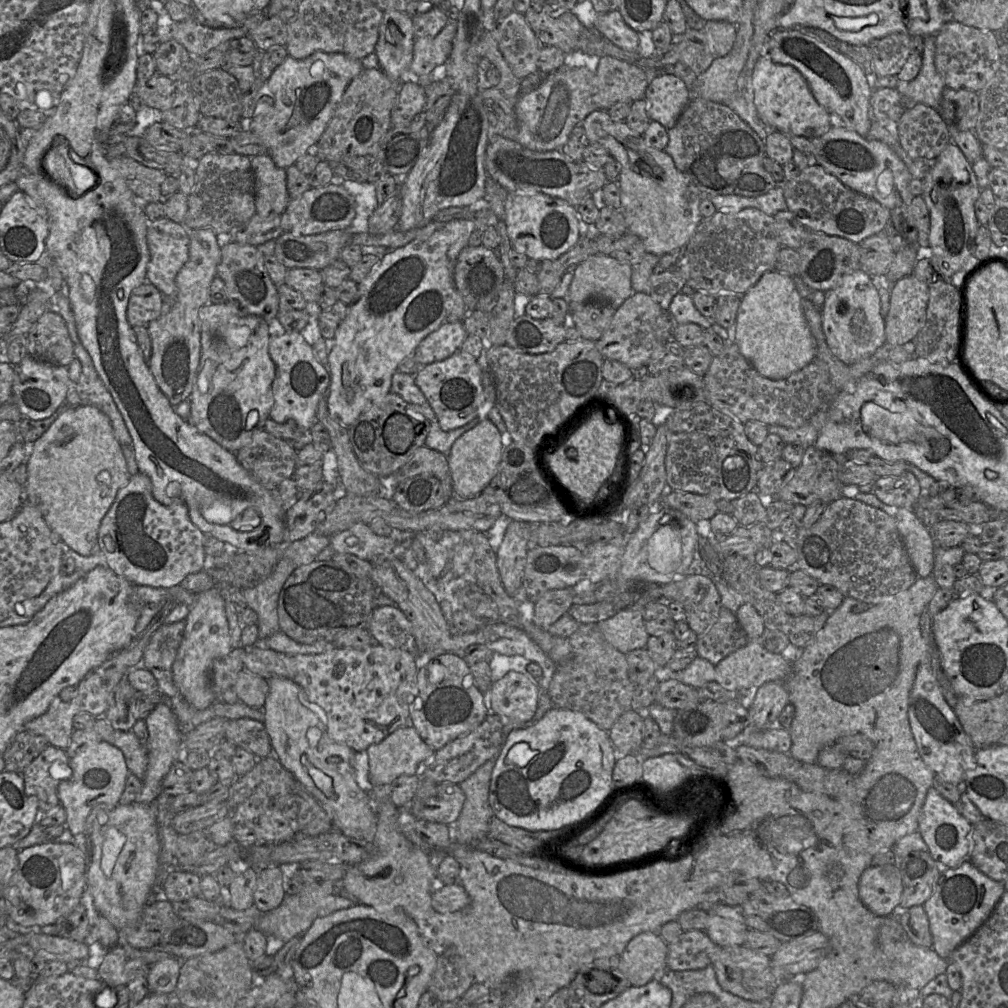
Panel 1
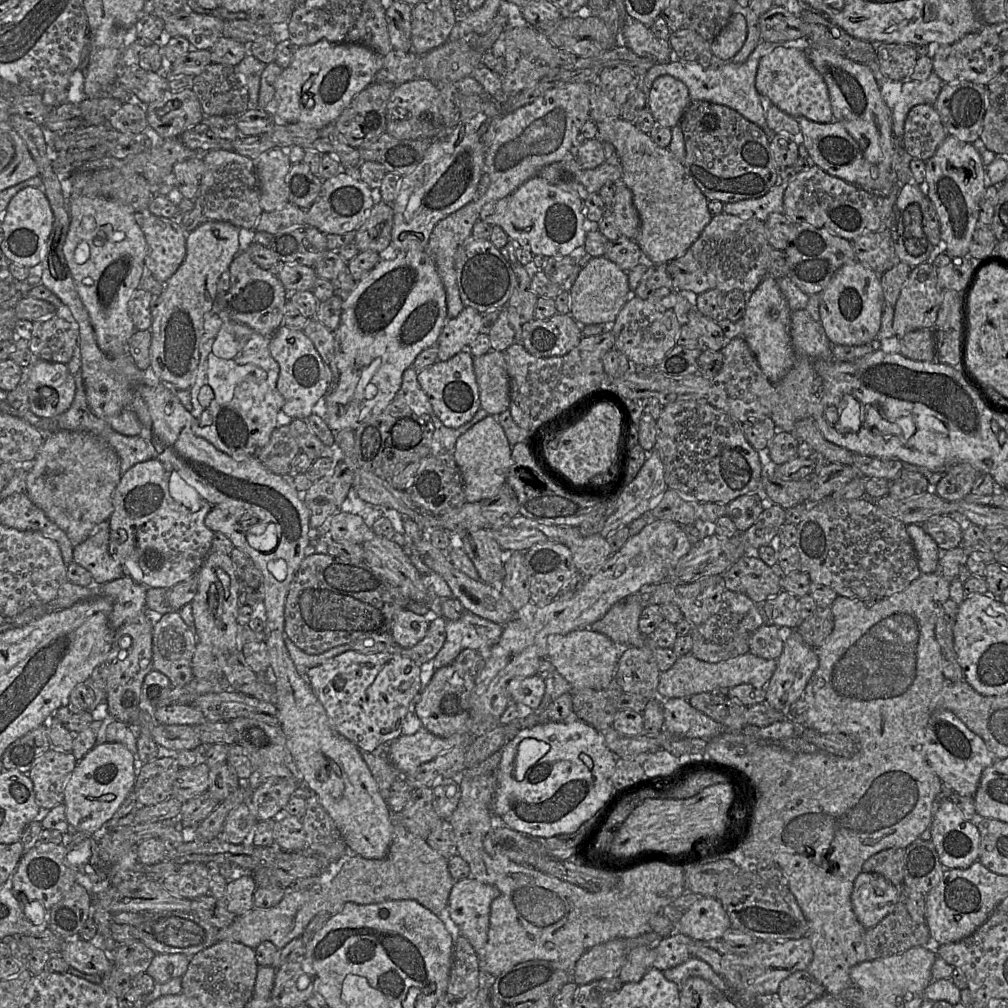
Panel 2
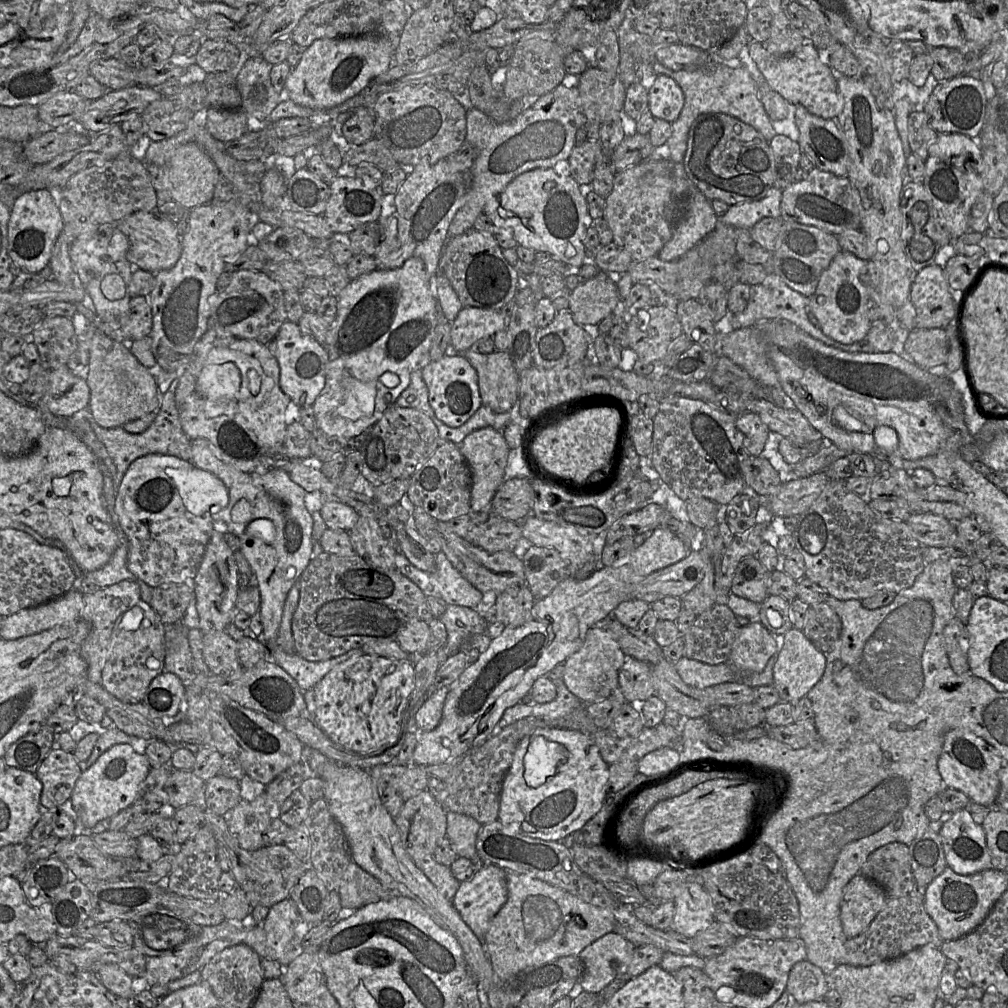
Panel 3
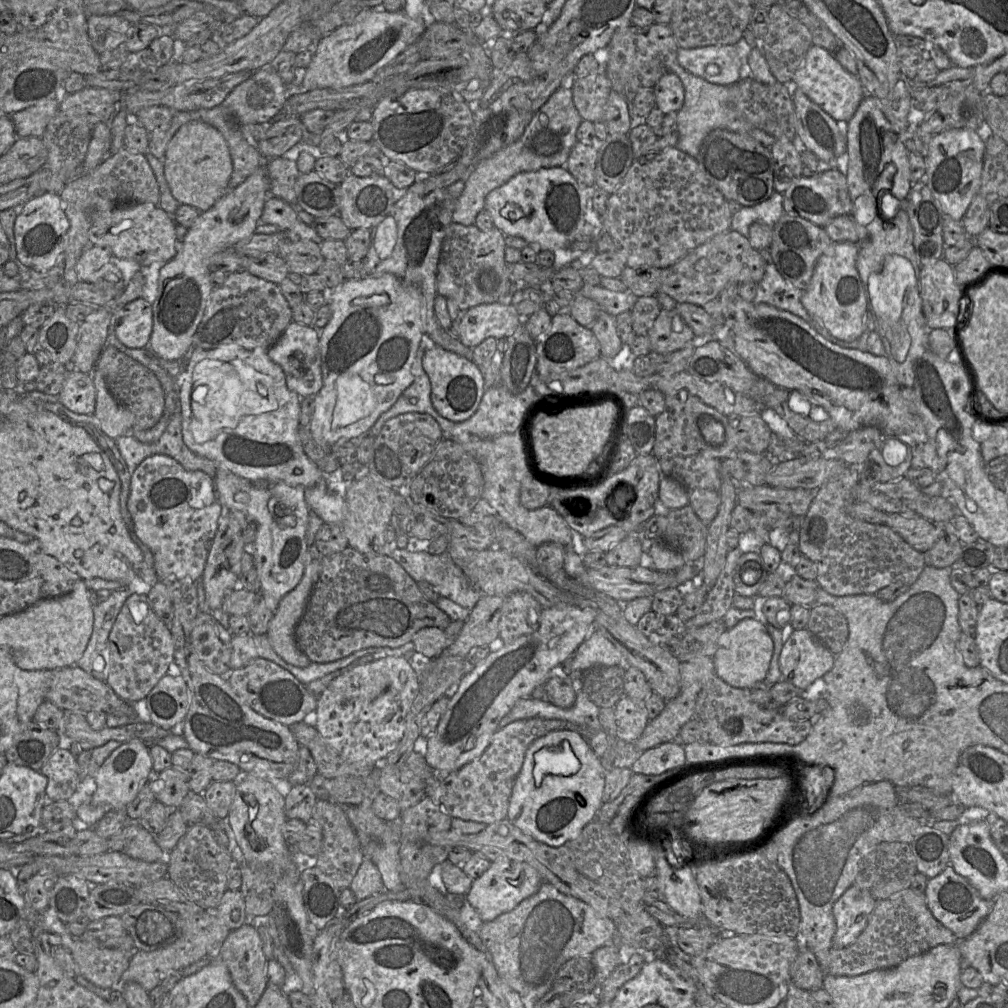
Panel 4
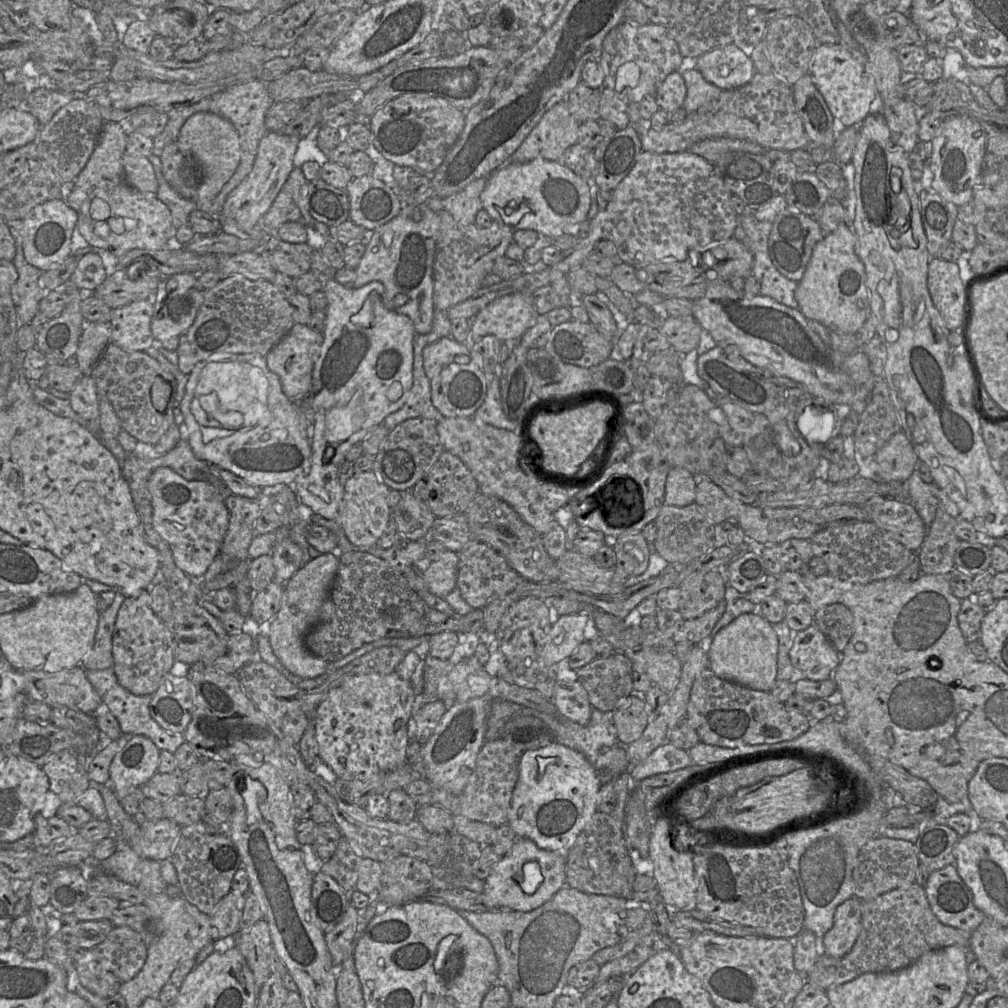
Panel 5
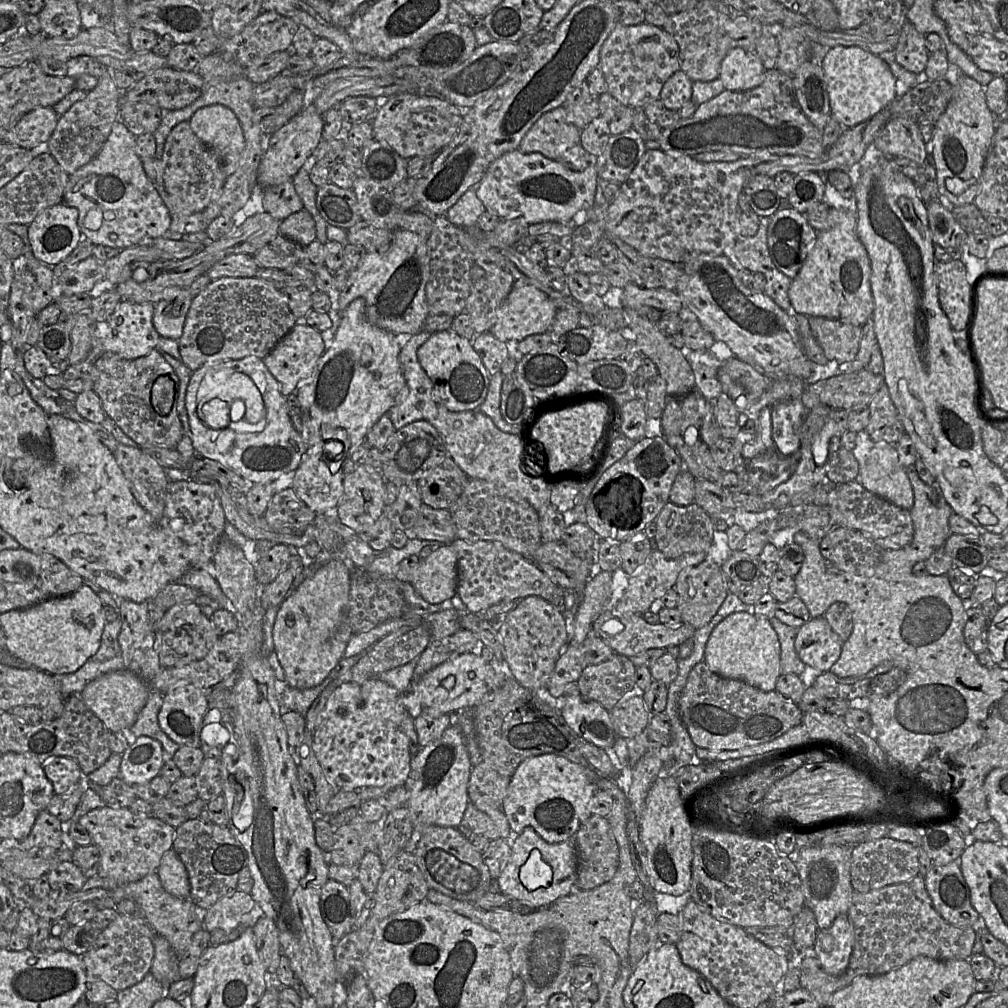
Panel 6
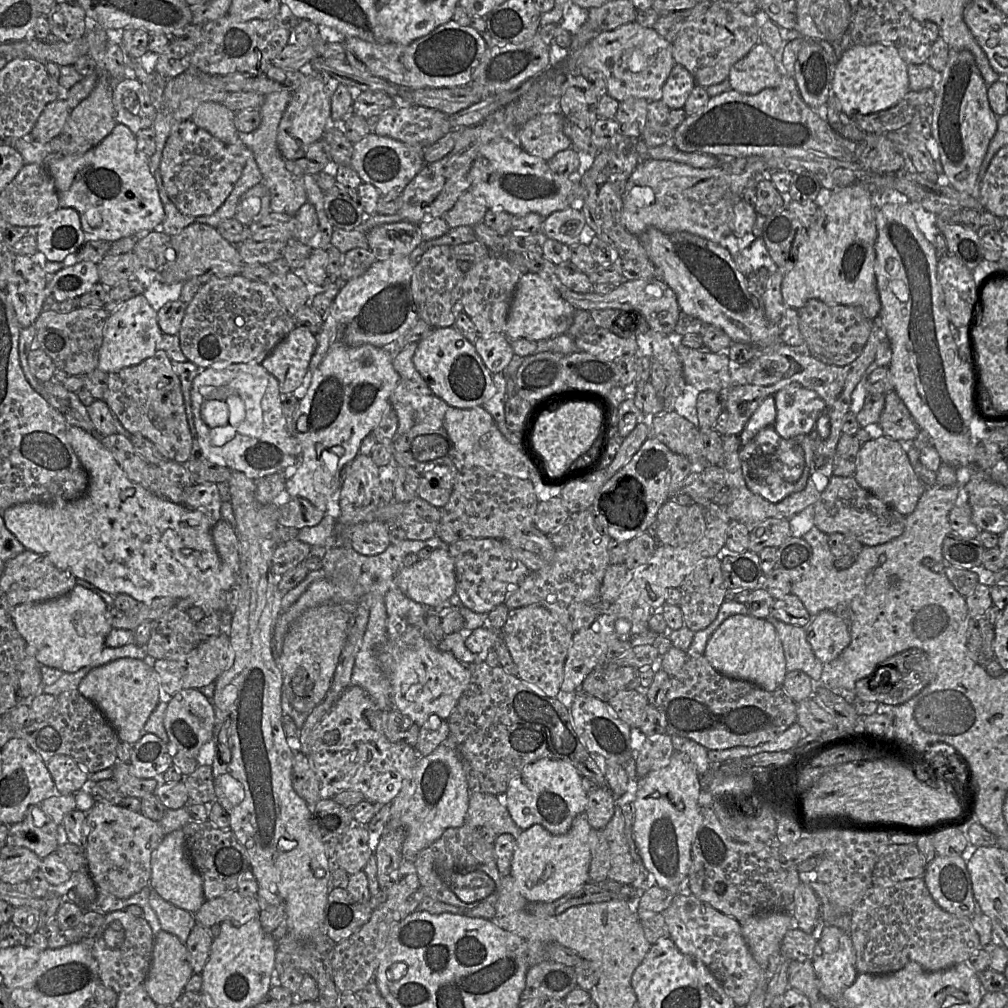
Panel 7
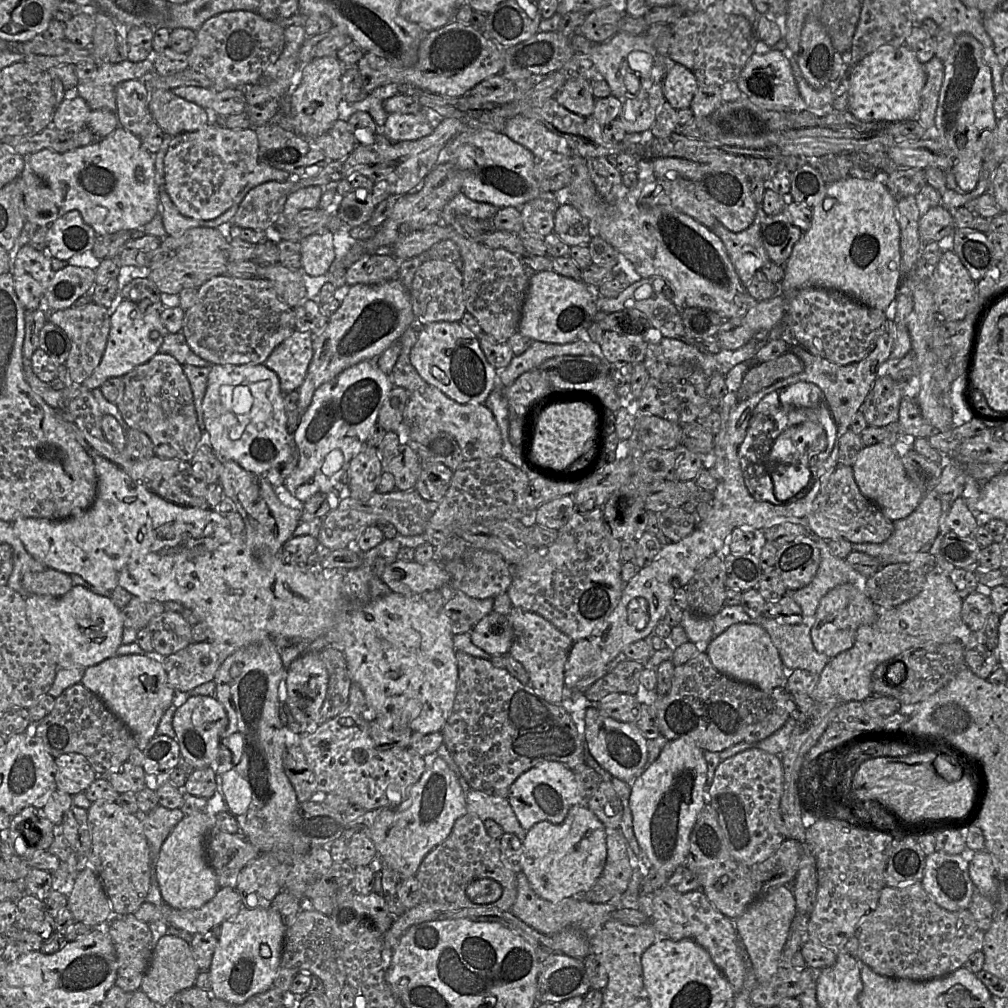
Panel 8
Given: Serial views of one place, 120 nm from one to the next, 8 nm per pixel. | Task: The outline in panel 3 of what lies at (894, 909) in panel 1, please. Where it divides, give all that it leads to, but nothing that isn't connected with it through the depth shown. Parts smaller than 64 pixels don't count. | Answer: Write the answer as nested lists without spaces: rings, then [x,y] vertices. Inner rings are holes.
[[[856,874],[844,887],[840,903],[840,920],[844,935],[852,939],[863,933],[882,910],[888,896],[873,880]]]

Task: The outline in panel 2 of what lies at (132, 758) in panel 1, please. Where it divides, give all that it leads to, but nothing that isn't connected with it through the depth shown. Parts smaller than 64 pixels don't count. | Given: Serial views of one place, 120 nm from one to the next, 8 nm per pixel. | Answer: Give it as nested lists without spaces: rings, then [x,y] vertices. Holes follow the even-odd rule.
[[[114,719],[103,720],[103,722],[96,738],[95,746],[104,743],[120,743],[124,745],[134,756],[134,766],[137,776],[144,764],[138,756],[136,731],[129,724]]]

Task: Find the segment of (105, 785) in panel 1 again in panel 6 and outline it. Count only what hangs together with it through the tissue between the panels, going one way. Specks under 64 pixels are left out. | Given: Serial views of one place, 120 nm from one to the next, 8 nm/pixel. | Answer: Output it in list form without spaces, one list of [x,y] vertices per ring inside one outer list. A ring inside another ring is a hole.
[[[139,736],[122,754],[119,777],[130,786],[146,784],[161,774],[166,758],[158,740]]]

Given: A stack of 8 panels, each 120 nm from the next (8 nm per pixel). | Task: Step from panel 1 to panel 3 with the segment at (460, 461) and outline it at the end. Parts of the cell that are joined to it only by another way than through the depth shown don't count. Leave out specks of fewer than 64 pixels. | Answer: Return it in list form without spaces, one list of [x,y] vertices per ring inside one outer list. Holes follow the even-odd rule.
[[[492,427],[481,428],[468,434],[459,449],[467,462],[472,475],[470,508],[473,514],[486,511],[497,489],[505,480],[505,469],[510,448],[501,431]]]

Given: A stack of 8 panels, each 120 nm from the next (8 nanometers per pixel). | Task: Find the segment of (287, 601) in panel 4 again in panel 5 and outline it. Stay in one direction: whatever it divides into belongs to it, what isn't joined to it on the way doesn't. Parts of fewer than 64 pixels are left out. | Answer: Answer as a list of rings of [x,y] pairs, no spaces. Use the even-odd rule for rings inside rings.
[[[326,553],[310,559],[285,583],[281,604],[274,618],[266,625],[273,653],[291,673],[315,678],[328,671],[328,662],[310,654],[304,645],[305,633],[317,623],[331,618],[329,592],[339,565],[339,553]]]

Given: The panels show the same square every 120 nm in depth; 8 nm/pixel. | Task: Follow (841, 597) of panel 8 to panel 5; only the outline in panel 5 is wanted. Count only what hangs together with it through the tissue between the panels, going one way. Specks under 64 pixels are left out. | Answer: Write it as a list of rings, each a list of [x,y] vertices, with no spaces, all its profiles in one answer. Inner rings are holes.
[[[812,624],[794,633],[789,657],[805,679],[822,681],[833,675],[840,663],[840,654],[819,628]]]

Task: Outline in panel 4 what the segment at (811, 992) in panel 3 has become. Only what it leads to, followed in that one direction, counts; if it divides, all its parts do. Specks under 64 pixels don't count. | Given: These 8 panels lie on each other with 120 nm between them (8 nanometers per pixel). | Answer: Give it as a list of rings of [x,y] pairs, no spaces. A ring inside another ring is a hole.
[[[801,947],[799,954],[791,965],[791,986],[811,992],[823,987],[824,972],[814,953]]]

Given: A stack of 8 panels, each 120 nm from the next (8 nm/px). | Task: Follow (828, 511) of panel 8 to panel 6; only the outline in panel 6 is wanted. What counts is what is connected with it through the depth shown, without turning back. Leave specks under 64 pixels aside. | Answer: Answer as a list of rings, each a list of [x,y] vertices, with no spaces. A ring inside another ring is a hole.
[[[858,480],[832,485],[827,506],[834,526],[858,530],[882,549],[901,549],[913,539],[910,511],[868,491]]]

